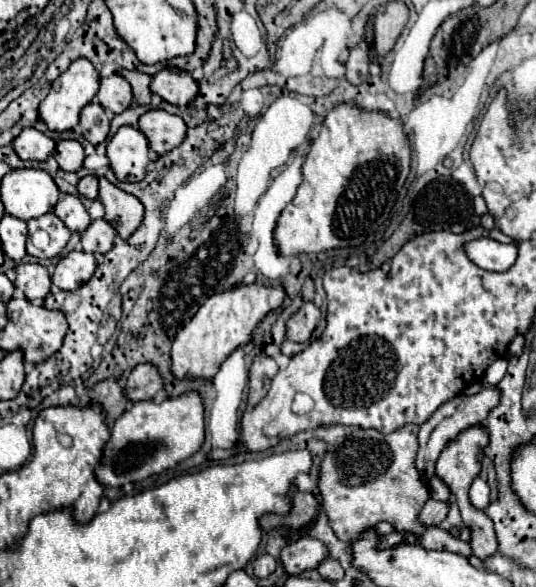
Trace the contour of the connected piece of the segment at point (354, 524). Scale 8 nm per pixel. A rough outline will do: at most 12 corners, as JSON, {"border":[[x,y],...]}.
{"border":[[418,425],[356,429],[322,461],[342,541],[388,521],[432,551],[470,543],[422,527]]}

